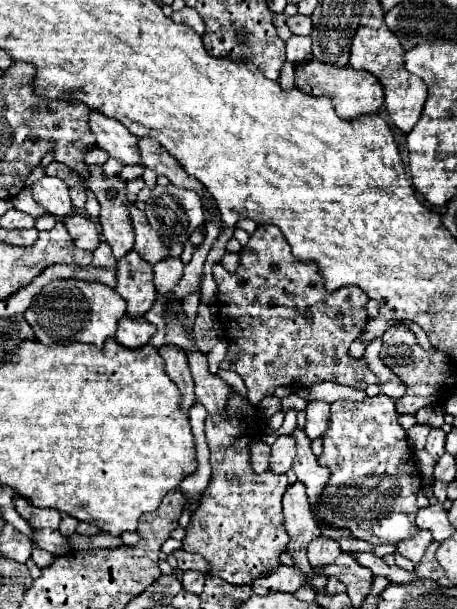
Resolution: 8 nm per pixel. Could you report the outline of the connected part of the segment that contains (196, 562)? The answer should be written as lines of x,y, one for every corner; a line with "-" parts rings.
176,551
174,557
178,559
178,569
180,571
200,571
208,575
208,561
200,555
192,555
186,551

